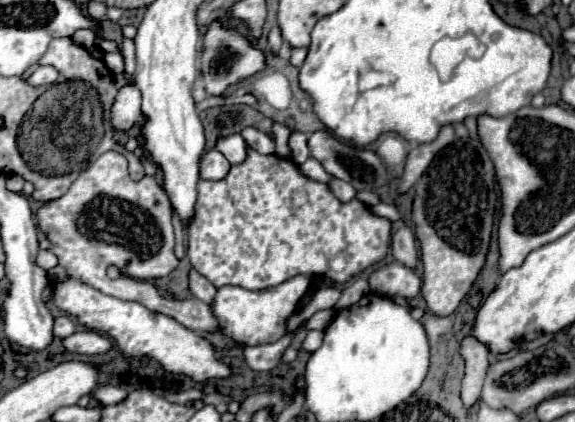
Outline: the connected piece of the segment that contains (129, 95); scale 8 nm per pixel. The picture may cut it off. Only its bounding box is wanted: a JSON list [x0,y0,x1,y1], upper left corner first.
[112,85,144,131]

